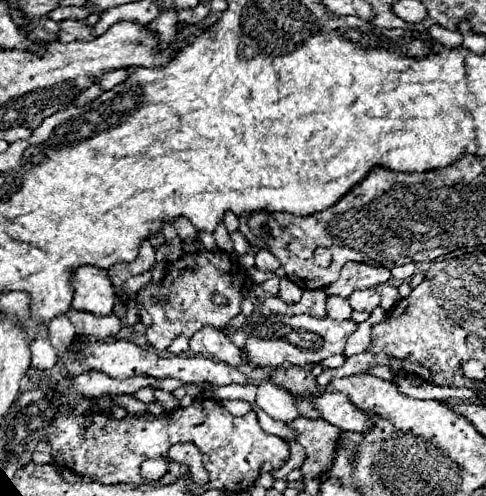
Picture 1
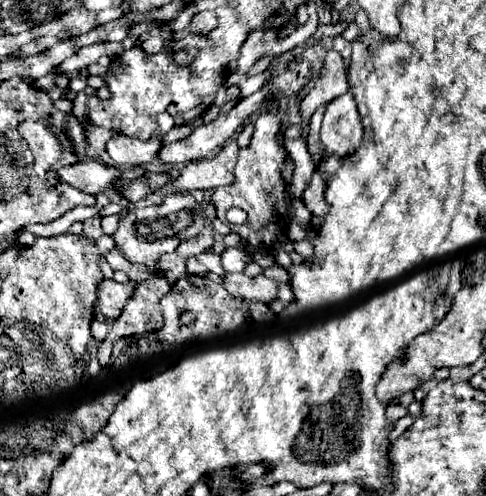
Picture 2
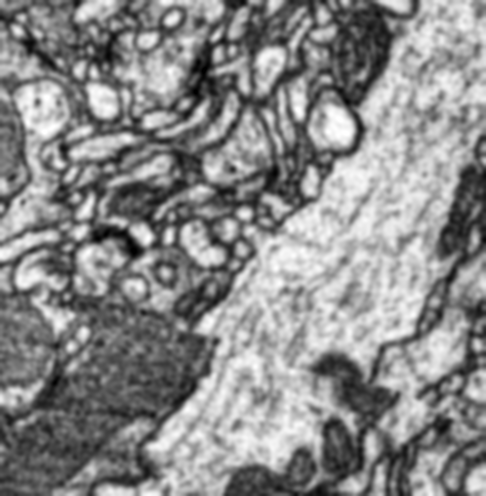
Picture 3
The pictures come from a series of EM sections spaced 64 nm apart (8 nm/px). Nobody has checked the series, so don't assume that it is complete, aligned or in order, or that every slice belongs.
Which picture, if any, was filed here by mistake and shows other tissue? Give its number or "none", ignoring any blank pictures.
none

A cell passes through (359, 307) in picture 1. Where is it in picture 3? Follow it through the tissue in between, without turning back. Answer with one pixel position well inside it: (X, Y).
(44, 267)

